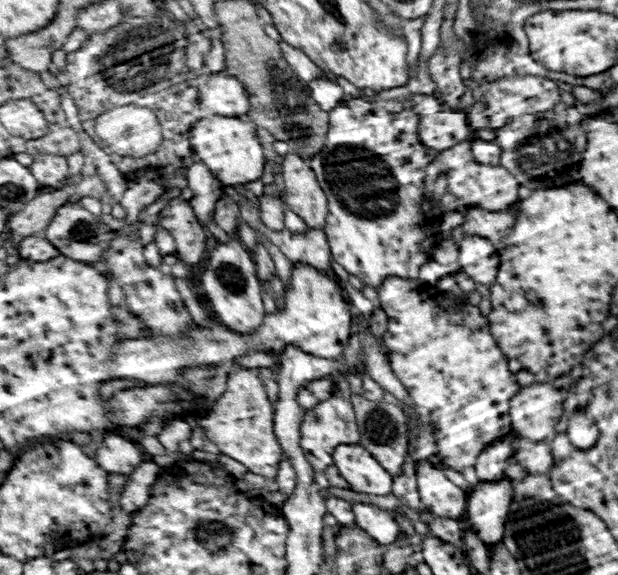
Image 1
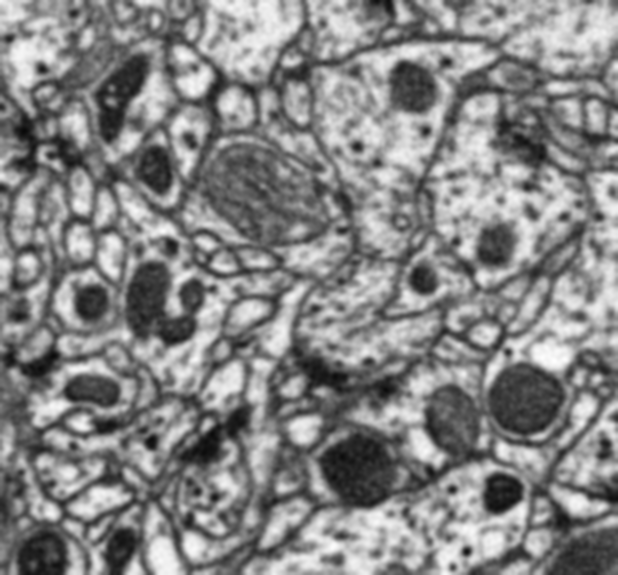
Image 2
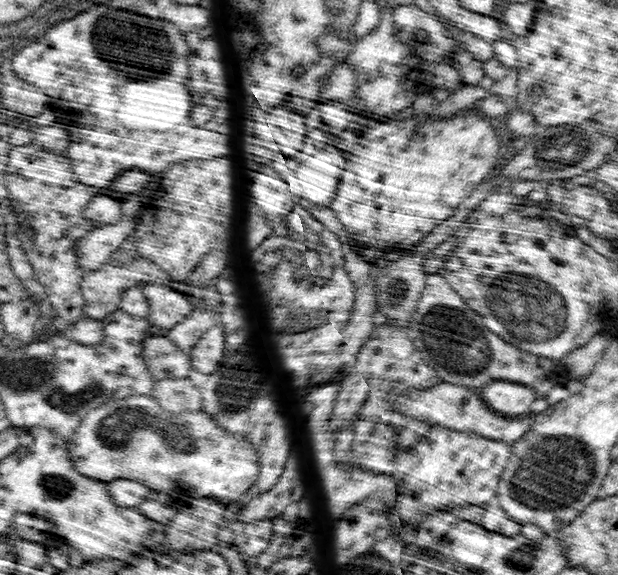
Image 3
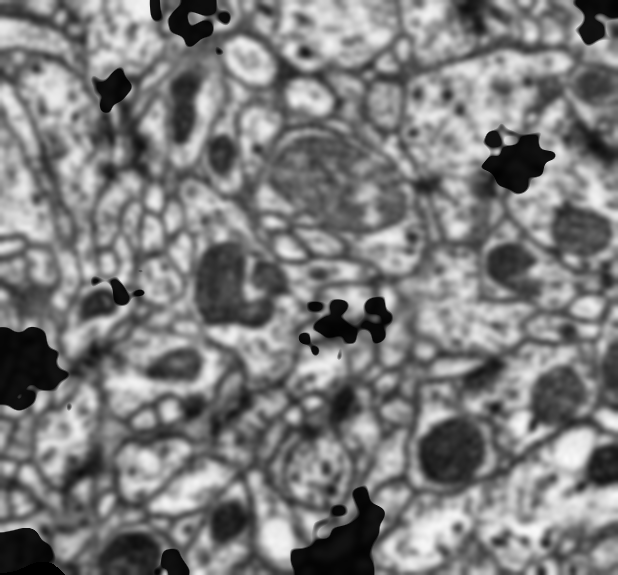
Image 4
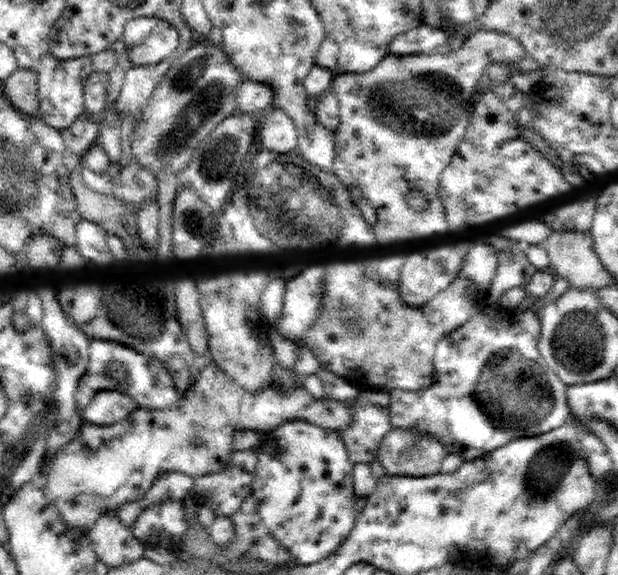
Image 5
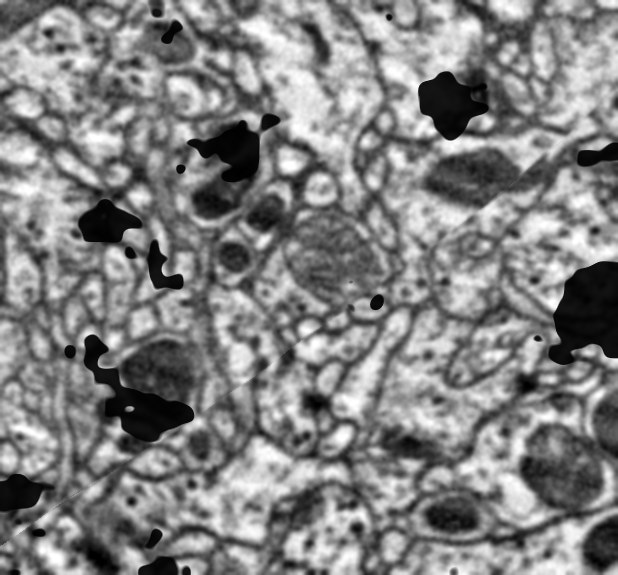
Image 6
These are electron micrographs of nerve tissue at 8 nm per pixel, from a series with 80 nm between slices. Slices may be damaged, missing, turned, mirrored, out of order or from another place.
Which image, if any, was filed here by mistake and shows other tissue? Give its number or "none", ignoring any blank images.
1

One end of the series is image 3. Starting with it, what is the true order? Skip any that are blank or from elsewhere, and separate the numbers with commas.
3, 4, 2, 6, 5

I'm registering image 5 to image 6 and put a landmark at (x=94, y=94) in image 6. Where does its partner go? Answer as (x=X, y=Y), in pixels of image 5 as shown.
(x=58, y=44)

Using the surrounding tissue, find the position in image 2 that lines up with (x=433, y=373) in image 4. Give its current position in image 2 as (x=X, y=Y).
(x=333, y=382)

